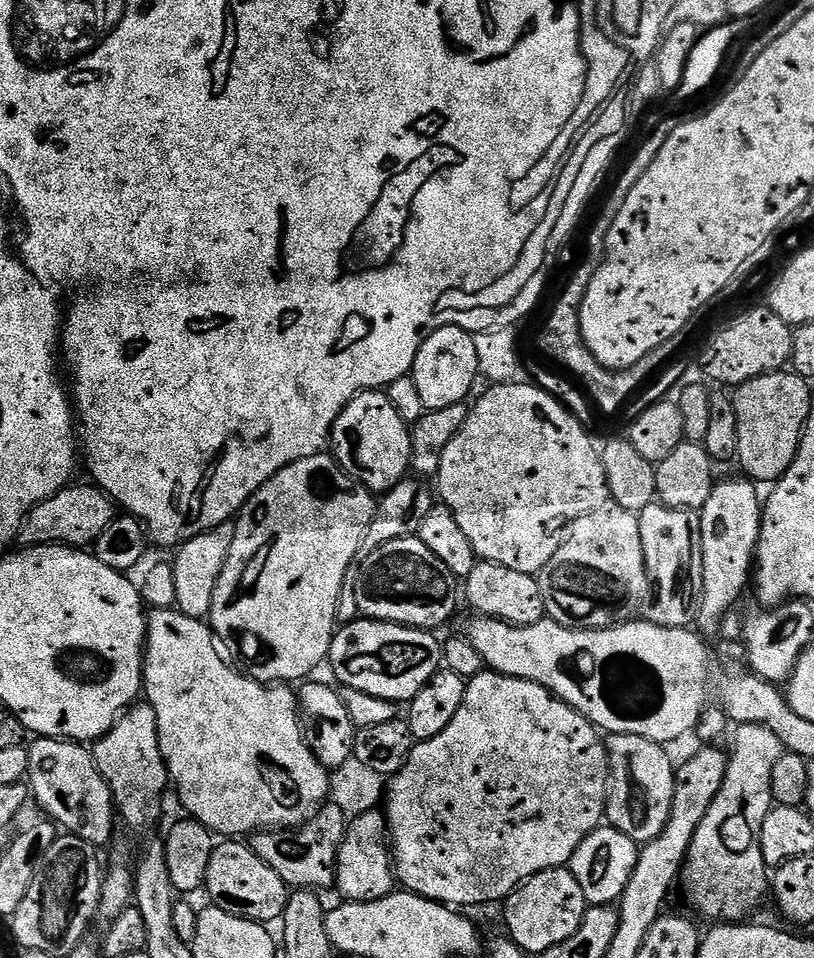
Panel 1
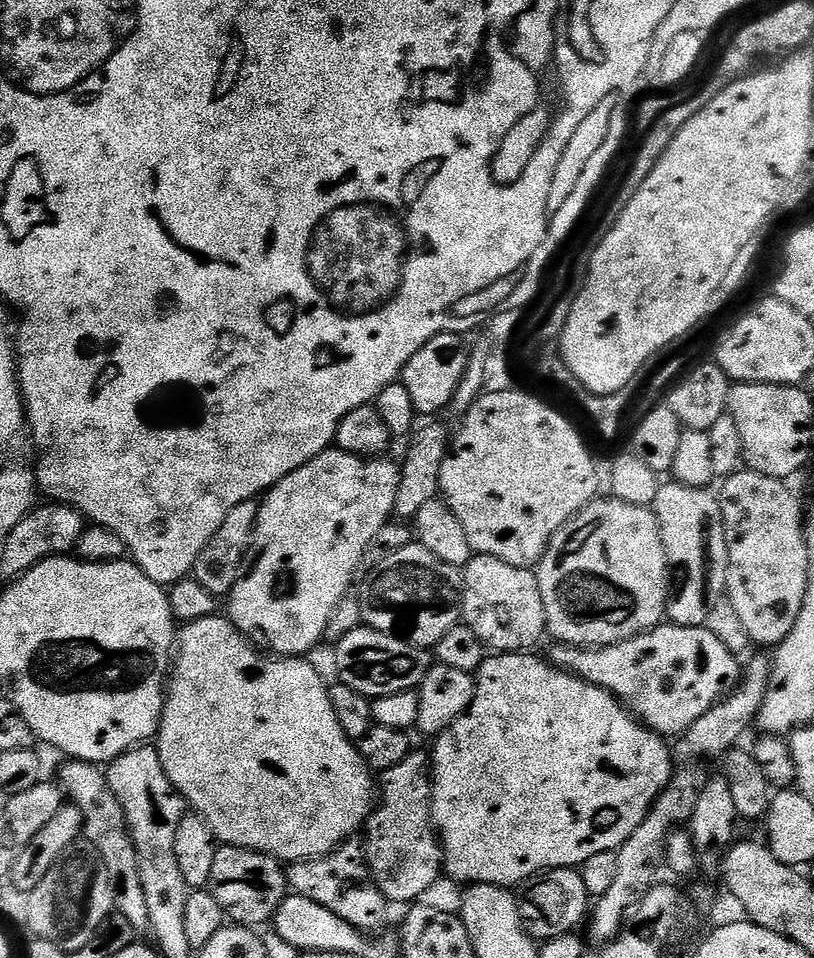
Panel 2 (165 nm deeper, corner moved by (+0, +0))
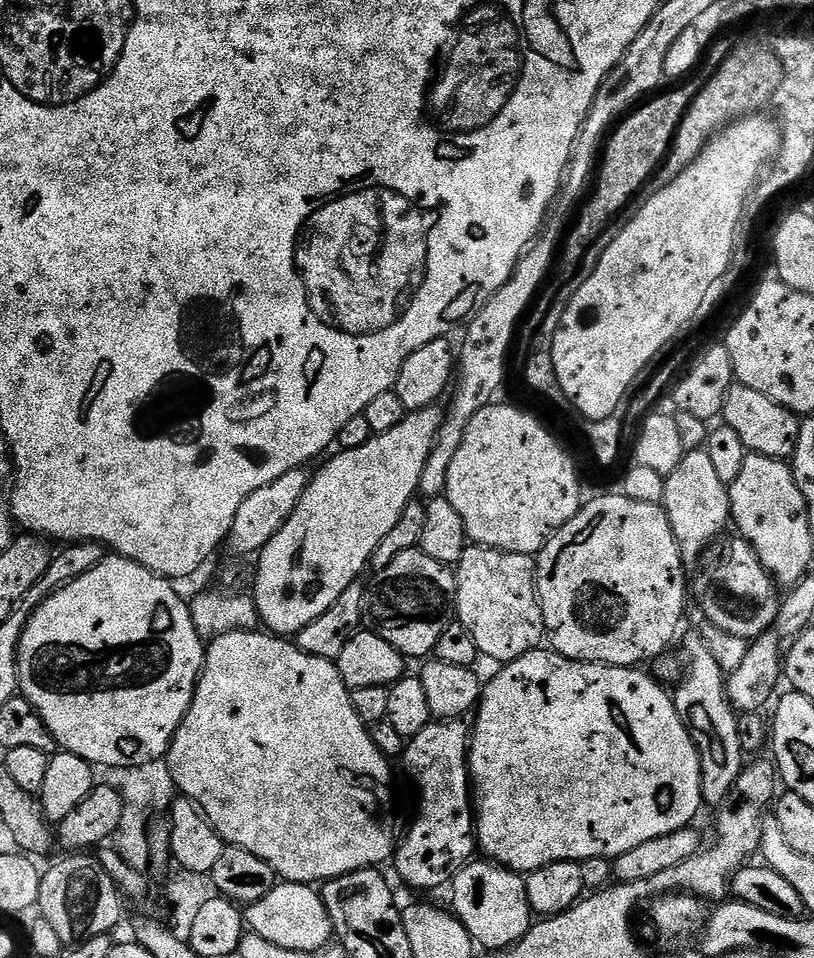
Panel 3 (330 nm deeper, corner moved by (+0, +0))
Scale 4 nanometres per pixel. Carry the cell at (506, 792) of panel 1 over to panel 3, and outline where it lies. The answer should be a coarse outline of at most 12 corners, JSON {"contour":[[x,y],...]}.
{"contour":[[507,661],[476,842],[527,874],[693,823],[702,762],[639,667]]}

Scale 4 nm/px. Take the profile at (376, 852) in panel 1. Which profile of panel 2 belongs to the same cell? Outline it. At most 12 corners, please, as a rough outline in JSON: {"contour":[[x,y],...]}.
{"contour":[[427,751],[378,776],[362,829],[372,881],[393,905],[441,879]]}

